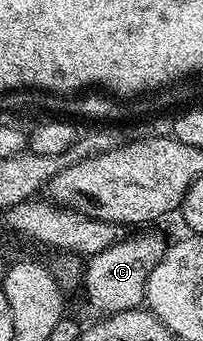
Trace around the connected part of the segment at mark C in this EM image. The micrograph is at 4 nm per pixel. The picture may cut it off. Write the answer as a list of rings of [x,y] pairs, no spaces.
[[[157,233],[148,236],[135,236],[132,240],[120,238],[109,250],[101,250],[96,256],[86,261],[87,269],[82,269],[83,288],[87,291],[87,304],[95,314],[124,312],[130,308],[138,308],[144,303],[143,290],[147,285],[153,266],[163,257],[165,243]]]

